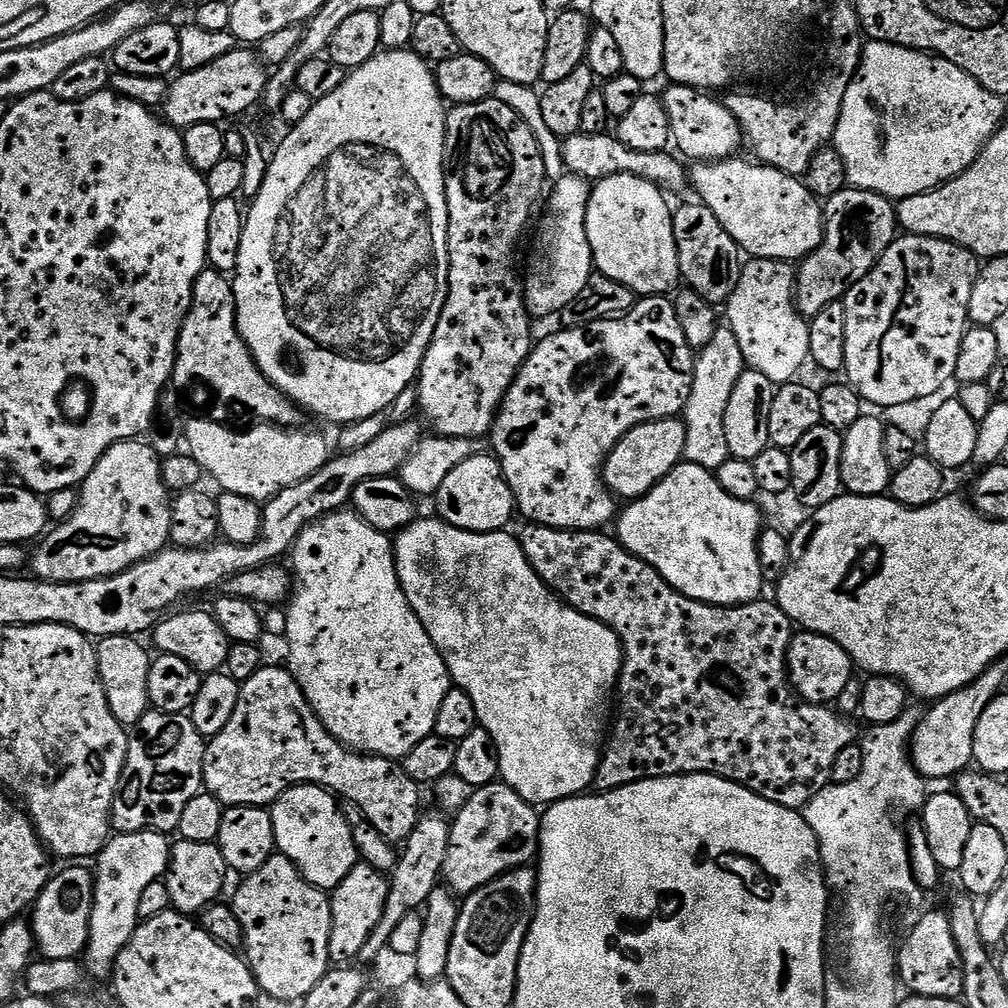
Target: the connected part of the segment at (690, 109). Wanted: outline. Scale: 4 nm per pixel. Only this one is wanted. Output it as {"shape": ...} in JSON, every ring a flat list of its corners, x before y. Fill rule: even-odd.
{"shape":[[672,84,662,99,670,118,670,130,674,144,680,147,681,157,689,156,692,162,719,162,730,160,745,143,738,118,730,114,727,103,715,100,715,95,699,88,688,88,685,84]]}

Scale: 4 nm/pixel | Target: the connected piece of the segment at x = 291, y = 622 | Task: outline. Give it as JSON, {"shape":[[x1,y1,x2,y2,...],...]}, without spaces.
{"shape":[[341,510,331,512,329,516,324,516,321,520,316,520,304,528,290,549,291,556,290,568,294,573,295,584,294,593,287,605,289,608,286,635,290,644,290,656,286,665,288,671,298,682,302,694,308,699,309,706,322,722,322,726,326,726,326,730,335,740,339,740,341,744,347,744,349,748,361,754,385,756,387,760,403,761,404,756,410,754,410,750,414,750,418,742,422,742,422,738,435,733,442,698,446,698,446,694,454,685,442,654,434,646,434,642,430,642,430,634,426,634,426,626,422,626,418,614,414,612,402,590,402,582,398,578,396,569,393,537,389,533,379,532,377,528,370,526,355,510]]}

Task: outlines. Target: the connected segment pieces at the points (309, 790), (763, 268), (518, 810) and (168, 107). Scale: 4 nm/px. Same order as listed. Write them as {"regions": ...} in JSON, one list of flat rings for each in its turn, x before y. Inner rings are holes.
{"regions":[[[300,784,283,792,270,811,279,855,290,858,314,887,336,889,358,862,352,827,346,822,337,797,319,784]],[[753,257,741,267,739,284,726,305,726,322,740,343,745,365,751,371,764,374,777,386,791,383,802,364,811,357,809,321,796,308,796,273,789,261]],[[503,782,477,788,451,821,450,846,442,880,453,893,468,897,502,874,531,865,540,850,541,813]],[[238,46,230,54,210,62,210,66,202,66,202,70,177,75,162,105,163,119,173,128,183,130,199,124,220,124,223,116,240,116,263,101,269,75,264,61,251,47]]]}

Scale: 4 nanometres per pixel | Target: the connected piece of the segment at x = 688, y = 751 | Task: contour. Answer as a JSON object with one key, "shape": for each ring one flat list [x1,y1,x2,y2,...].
{"shape":[[529,523,528,528,518,532,518,539,526,558,532,564,532,568,544,583,571,608,576,608,584,616,594,618,602,622,614,634,624,646,624,667,620,669,618,681,618,696,620,692,620,712,628,724,620,724,611,729,610,739,603,749,600,765,596,771,597,793,618,790,627,784,633,784,639,780,656,780,660,776,693,776,694,774,706,774,707,776,721,776,735,784,741,784,746,790,766,798,766,802,774,802,778,806,786,806,803,810,803,808,815,798,824,788,828,787,834,770,834,758,838,758,841,750,846,750,854,742,852,736,852,723,849,717,842,716,835,707,826,704,811,704,797,694,788,679,788,651,792,645,794,625,790,617,780,609,779,604,772,598,752,600,749,604,737,604,735,606,721,606,719,604,703,604,700,600,692,600,689,596,683,596,677,588,671,588,664,581,662,574,654,570,646,561,637,558,633,552,625,550,615,535,603,536,600,530,590,532,568,532,565,528,551,528,545,524]]}

